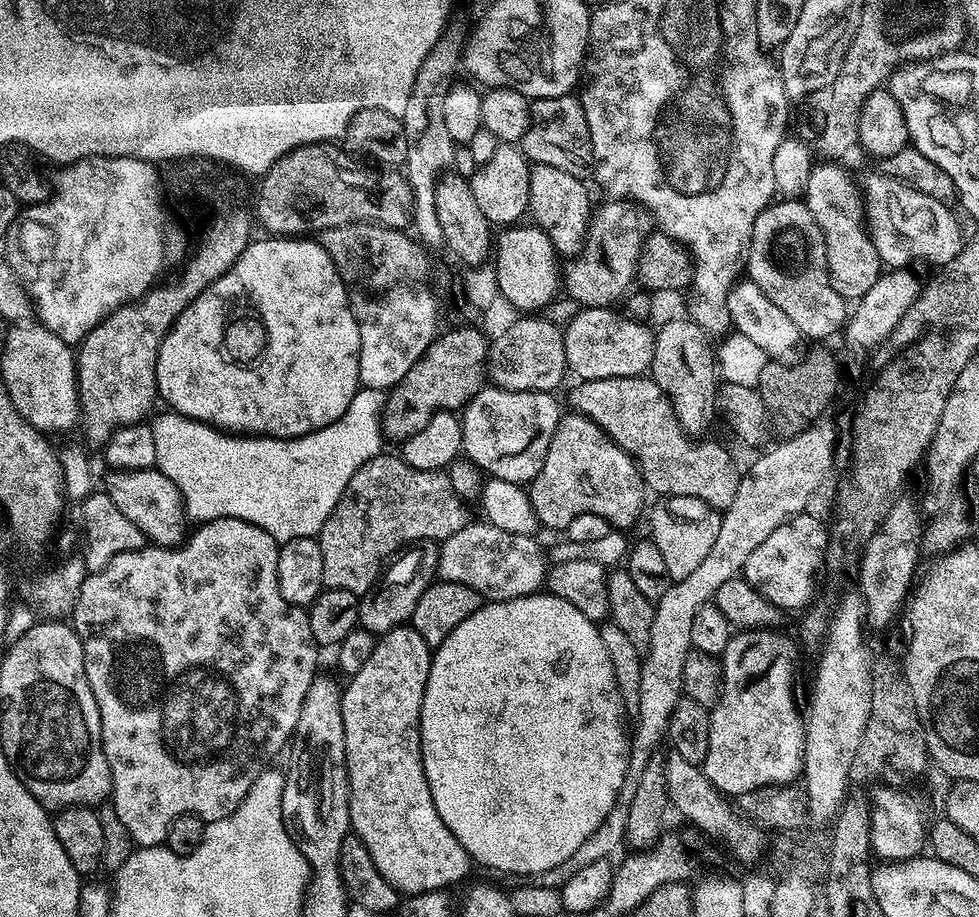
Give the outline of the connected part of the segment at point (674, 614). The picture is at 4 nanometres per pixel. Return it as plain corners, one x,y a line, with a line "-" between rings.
828,418
815,420
814,423
803,428
797,436
781,439
781,444
773,443
767,450
761,451
760,456
740,477
738,494
734,494
734,502
723,509
718,539
714,542
710,554
706,554
702,566
688,574
686,578
672,582
660,600
655,601
654,626
650,626
650,646
646,653
646,661
642,663
642,702
634,713
638,719
636,730
633,729
628,754
628,769
622,782
620,797
616,805
606,814
604,824
574,850
566,862
558,862
558,866
551,870
542,870
538,874
526,877
527,883
534,886
550,886
560,888
578,870
590,866
590,862
598,862
615,857
620,844
625,843
626,822
630,818
630,804
634,794
638,791
638,781
642,779
642,770
646,770
646,762
650,762
652,755
665,743
668,734
668,723
674,706
678,706
684,691
682,682
682,666
686,666
688,653
693,651
690,630
694,627
694,614
703,604
709,603
715,597
718,586
722,582
737,579
746,566
746,558
778,530
790,518
801,515
804,508
812,500
812,495
824,484
828,471
832,468
832,455
836,452
836,428

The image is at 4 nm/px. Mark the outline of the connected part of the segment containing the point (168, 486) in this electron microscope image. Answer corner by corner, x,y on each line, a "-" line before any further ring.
108,468
105,473
103,492
110,502
114,502
114,506
118,506
118,510
122,510
122,514
126,514
126,518
130,518
130,522
134,522
134,526
138,526
138,530
142,530
145,541
161,548
174,548
185,539
186,517
182,511
180,492
159,468

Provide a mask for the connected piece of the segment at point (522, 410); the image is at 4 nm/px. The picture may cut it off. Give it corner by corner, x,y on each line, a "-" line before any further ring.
495,386
481,388
479,394
464,405
459,417
463,455
493,480
527,485
538,470
542,470
550,438
554,438
554,430
560,425
562,409
556,405
556,398
551,392
511,392

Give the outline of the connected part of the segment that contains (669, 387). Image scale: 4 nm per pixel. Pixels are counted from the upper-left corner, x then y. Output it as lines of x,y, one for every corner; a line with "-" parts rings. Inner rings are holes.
668,320
654,332
652,342
652,366
650,378
659,388
664,391
678,422
683,426
684,431
689,434
702,434
708,422
714,416
714,401
718,396
718,369
715,365
713,345
708,345
709,333
696,325
695,320

